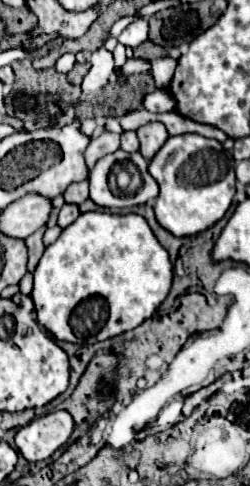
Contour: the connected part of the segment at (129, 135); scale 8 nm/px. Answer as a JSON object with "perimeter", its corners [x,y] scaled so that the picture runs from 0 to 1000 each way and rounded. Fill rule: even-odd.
{"perimeter":[[[492,272],[484,276],[484,309],[500,313],[548,313],[556,309],[556,288],[540,272]]]}

